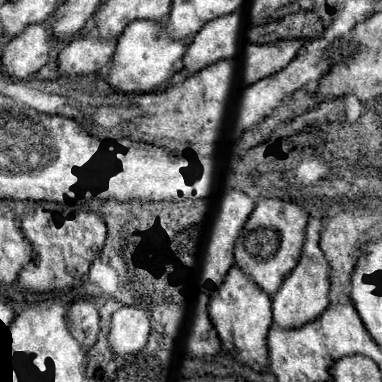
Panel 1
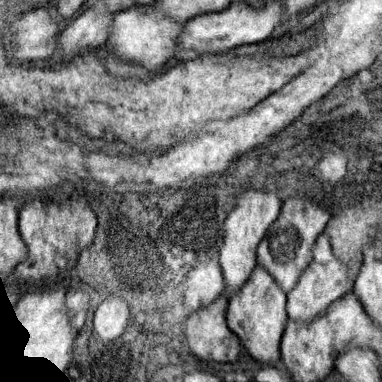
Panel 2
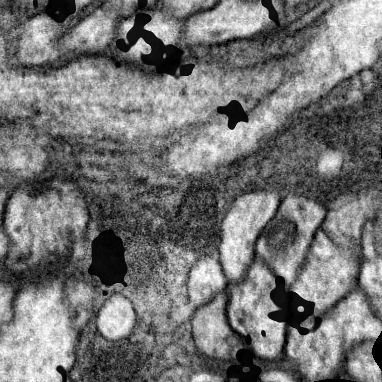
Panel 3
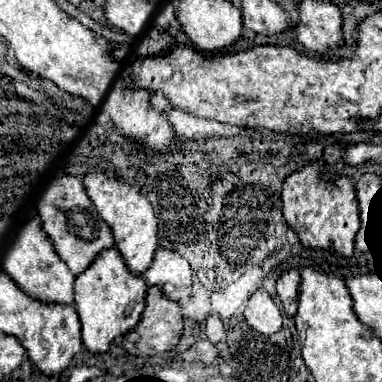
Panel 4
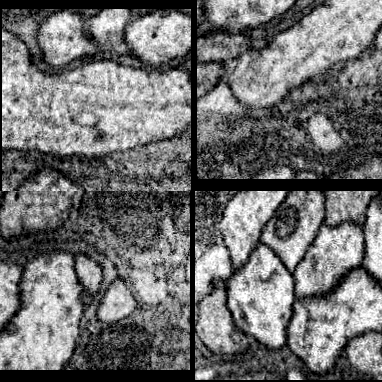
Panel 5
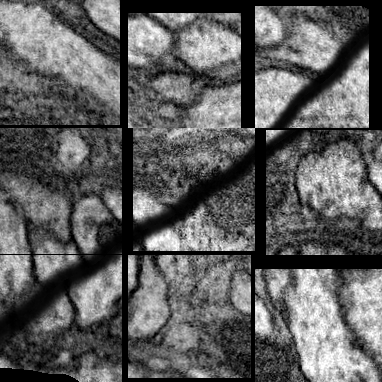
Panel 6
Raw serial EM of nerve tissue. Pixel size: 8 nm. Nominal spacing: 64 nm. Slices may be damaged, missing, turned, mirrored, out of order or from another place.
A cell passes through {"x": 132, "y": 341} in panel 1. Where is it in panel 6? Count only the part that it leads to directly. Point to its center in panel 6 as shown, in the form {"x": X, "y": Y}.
{"x": 246, "y": 296}

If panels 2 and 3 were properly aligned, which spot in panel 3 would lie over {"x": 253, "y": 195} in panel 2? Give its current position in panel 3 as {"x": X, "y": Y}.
{"x": 253, "y": 197}

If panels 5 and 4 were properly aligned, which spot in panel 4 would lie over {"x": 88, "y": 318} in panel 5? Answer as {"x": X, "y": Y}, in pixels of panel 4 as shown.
{"x": 287, "y": 325}

